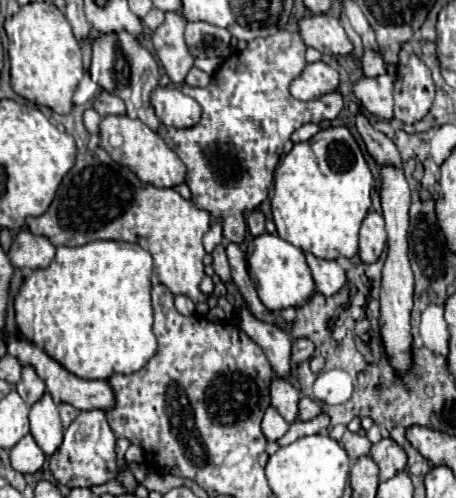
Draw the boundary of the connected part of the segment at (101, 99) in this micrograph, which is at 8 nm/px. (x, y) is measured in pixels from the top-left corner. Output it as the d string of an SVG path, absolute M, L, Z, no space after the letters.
M106 90L100 92L100 96L96 98L94 106L92 106L102 118L108 116L108 114L126 114L126 108L124 108L124 102L118 98L118 96L112 96L108 94Z

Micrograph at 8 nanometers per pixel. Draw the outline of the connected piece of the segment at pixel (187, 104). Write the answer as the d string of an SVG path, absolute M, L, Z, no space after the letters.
M158 86L152 92L152 106L160 122L164 122L168 128L192 128L202 118L202 106L178 88Z

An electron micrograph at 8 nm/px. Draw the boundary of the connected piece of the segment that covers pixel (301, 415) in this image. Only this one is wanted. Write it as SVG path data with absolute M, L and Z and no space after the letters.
M302 396L302 398L300 398L300 404L298 404L298 420L302 420L302 422L312 420L312 418L316 418L320 412L322 412L322 408L320 408L320 404L318 404L316 400L312 400L312 398L308 398L308 396Z

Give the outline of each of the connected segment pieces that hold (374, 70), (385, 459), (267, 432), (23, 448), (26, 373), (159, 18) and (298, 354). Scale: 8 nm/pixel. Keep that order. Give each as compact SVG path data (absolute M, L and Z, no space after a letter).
M364 50L364 54L362 54L362 70L364 70L364 76L380 76L380 74L384 74L386 66L384 66L382 56L376 50Z
M390 438L376 442L370 450L370 458L378 464L382 482L406 468L406 452L402 452L402 448L398 448L398 444Z
M270 406L262 420L262 432L268 438L268 442L280 440L288 432L288 428L290 428L290 424L278 414L278 410L274 406Z
M26 434L12 450L10 450L12 468L20 474L34 474L44 464L44 452L36 446L34 438Z
M24 366L22 368L22 380L16 384L16 390L22 396L22 400L28 406L32 406L32 404L36 404L44 396L46 384L38 378L38 374L34 372L32 366Z
M152 8L152 10L142 18L142 24L148 26L150 30L156 30L162 22L164 22L164 12L158 10L158 8Z
M298 338L296 342L294 342L294 346L292 346L292 360L294 360L294 364L298 364L298 362L304 362L304 360L310 360L312 358L312 354L314 354L314 342L312 340L308 340L308 338Z

